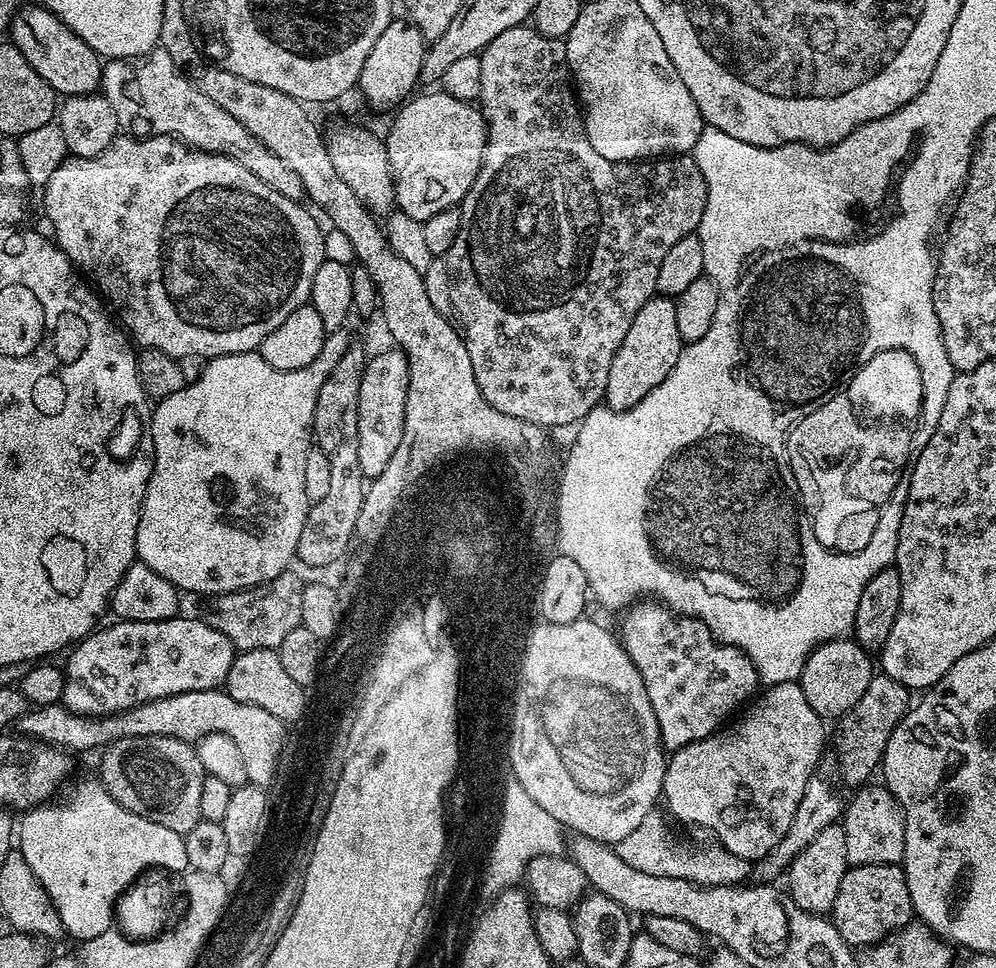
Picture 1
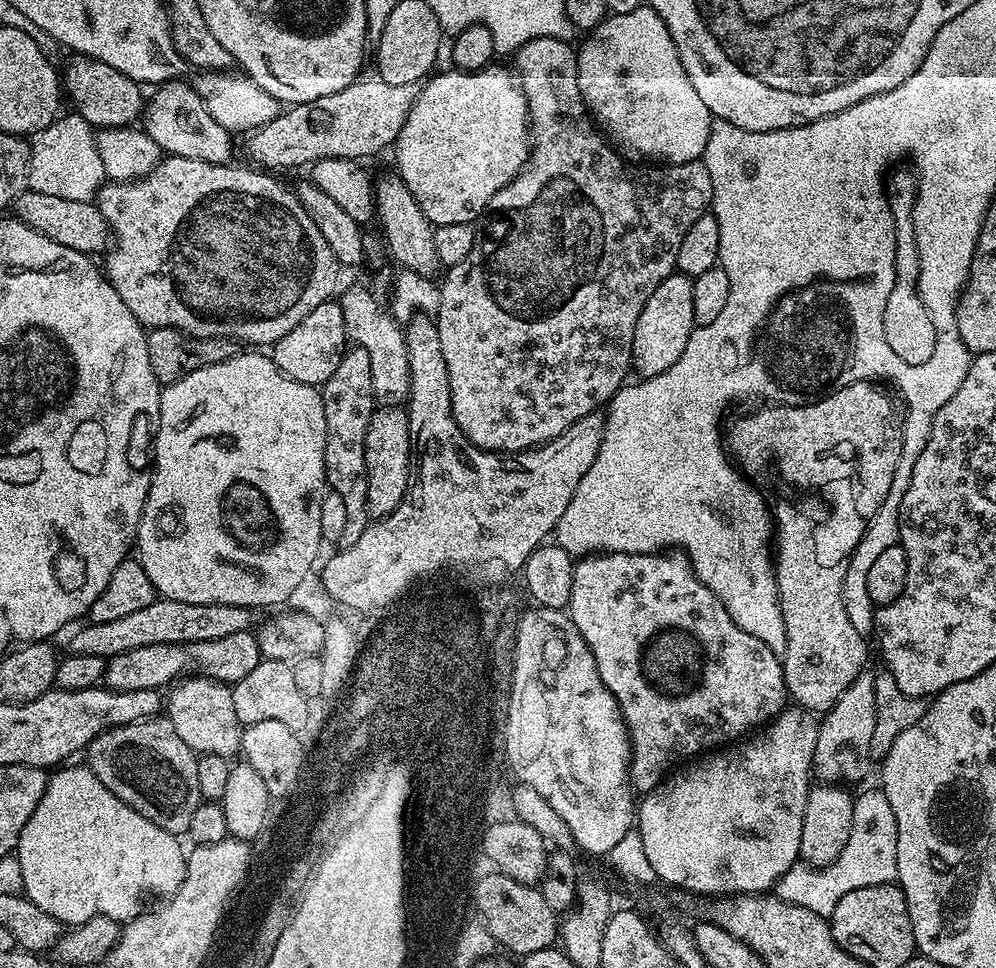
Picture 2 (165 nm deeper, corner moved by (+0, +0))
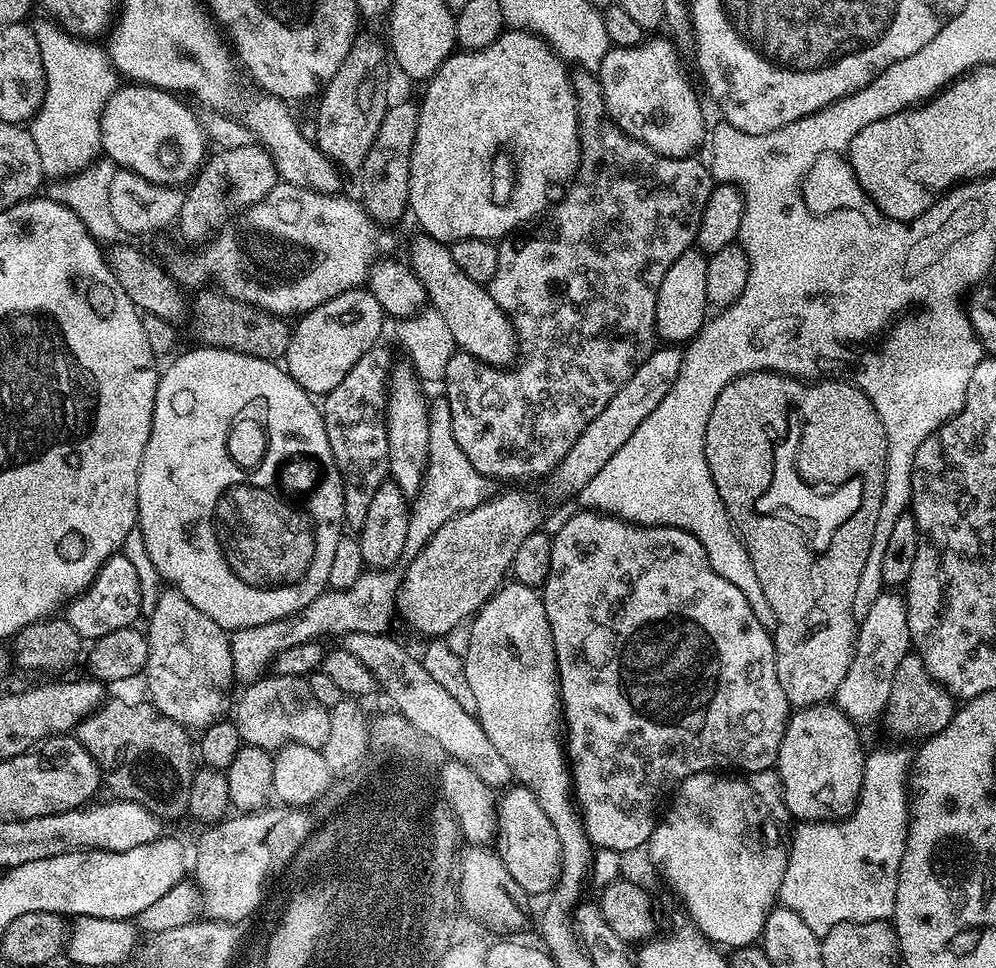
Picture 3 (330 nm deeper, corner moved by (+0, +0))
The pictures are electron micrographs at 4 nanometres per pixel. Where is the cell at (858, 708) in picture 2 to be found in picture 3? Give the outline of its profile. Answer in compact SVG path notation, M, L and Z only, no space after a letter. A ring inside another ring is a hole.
M885 590L874 602L874 606L870 606L870 614L858 621L854 658L834 697L836 707L842 710L842 714L846 714L848 720L857 726L865 726L875 720L877 723L883 717L890 698L890 686L894 686L898 662L910 655L911 648L904 597L899 591Z

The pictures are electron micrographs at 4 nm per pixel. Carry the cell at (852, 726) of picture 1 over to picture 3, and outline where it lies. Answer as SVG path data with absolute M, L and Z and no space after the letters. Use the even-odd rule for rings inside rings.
M910 654L898 662L898 670L894 674L894 686L890 686L890 698L884 708L882 724L885 724L900 740L916 740L923 742L929 736L938 734L950 726L954 718L957 701L926 670L922 658Z

